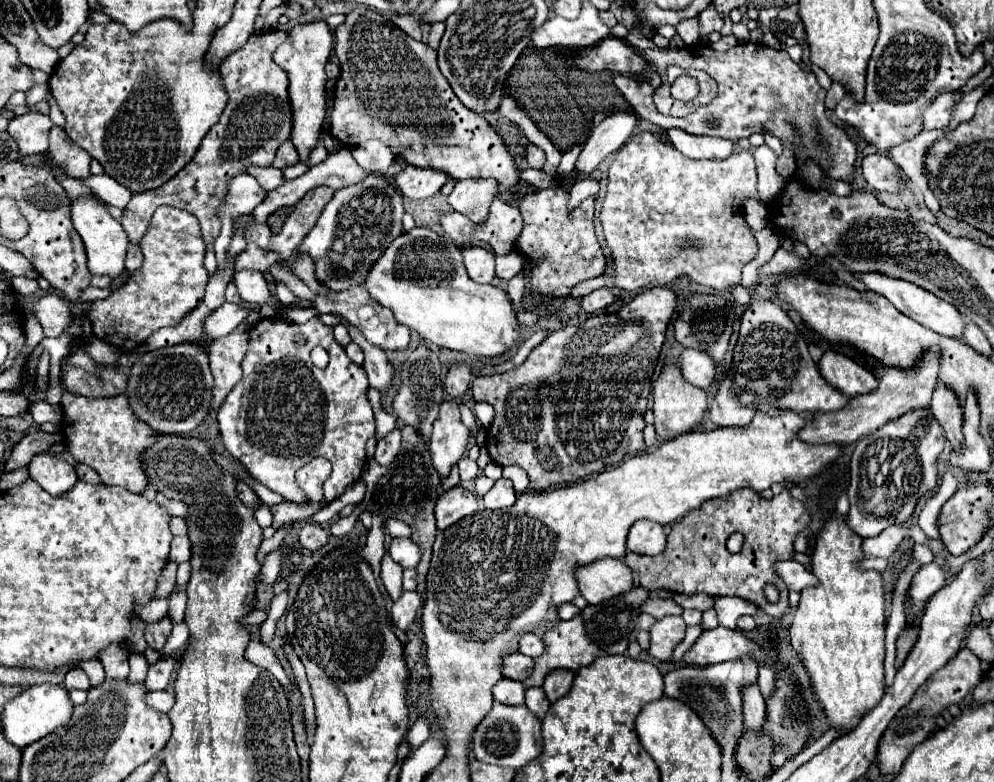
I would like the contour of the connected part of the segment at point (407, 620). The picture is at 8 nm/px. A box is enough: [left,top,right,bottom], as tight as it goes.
[392,592,424,632]

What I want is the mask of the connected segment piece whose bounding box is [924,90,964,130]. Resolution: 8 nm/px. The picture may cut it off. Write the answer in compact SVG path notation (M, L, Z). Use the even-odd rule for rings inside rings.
M954 90L954 92L944 92L940 94L924 112L924 130L934 130L934 128L942 128L952 120L952 114L956 110L956 104L960 102L960 98L964 96L962 90Z

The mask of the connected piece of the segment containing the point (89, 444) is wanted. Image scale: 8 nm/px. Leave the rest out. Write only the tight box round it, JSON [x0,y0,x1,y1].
[60,376,152,494]

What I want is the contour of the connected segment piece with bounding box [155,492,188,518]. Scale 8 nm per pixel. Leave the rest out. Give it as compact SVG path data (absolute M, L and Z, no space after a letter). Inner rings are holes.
M157 492L156 502L160 502L160 506L164 506L172 516L188 516L188 506L186 504L182 504L182 502L178 502L178 500L170 500L162 494L162 492Z

